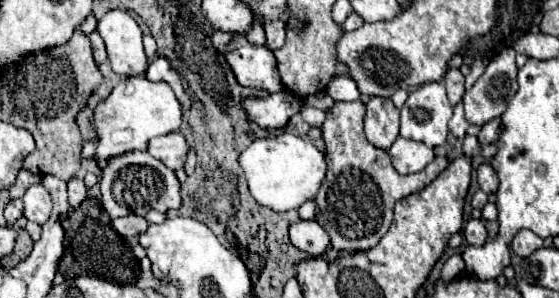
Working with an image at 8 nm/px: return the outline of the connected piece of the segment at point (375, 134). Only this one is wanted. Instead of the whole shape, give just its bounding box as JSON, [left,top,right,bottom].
[364,96,400,150]

